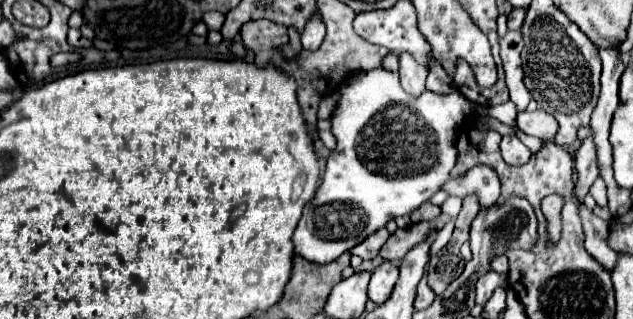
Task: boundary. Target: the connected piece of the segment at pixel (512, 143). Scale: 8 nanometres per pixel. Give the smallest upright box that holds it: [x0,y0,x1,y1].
[500,136,530,166]

